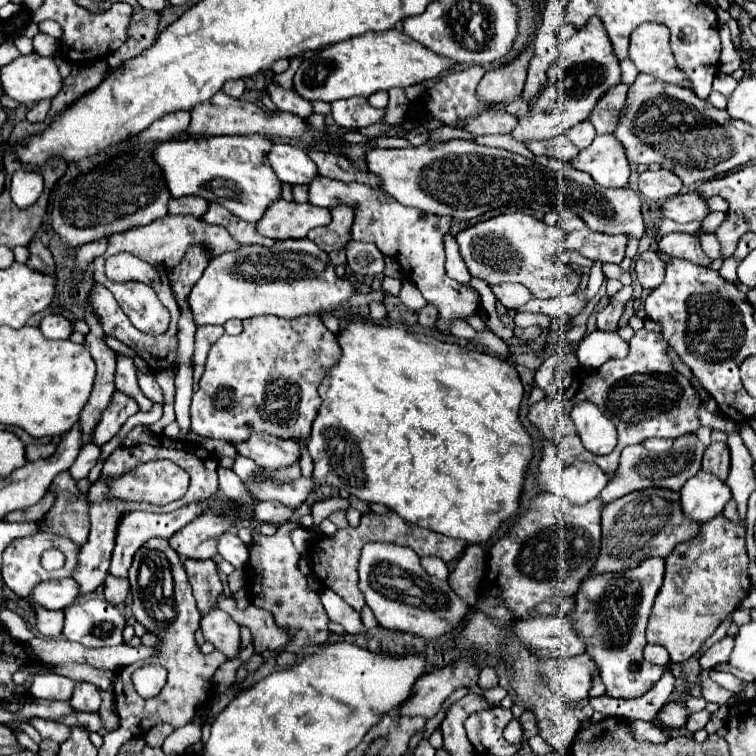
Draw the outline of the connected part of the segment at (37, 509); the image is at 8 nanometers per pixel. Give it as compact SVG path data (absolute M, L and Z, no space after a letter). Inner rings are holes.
M47 492L47 494L41 498L41 502L37 502L35 506L31 506L31 508L27 508L27 510L11 512L5 520L7 520L7 522L35 522L35 520L39 520L39 518L45 516L45 512L51 508L53 500L55 500L55 496Z

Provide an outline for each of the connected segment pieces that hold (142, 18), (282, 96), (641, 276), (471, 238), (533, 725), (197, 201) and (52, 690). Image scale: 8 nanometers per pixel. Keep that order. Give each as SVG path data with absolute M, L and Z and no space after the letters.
M137 8L133 10L129 28L127 28L127 40L125 44L115 50L111 56L107 56L109 66L117 68L125 60L141 54L145 48L149 48L159 34L159 22L161 22L161 12L159 10L147 10L147 8Z
M271 84L267 90L269 90L269 96L271 96L273 104L275 104L281 112L291 112L291 114L297 114L297 116L301 116L301 118L307 118L307 116L313 114L311 102L303 100L301 96L297 96L297 92L285 90L285 88L279 86L279 84Z
M653 250L643 252L635 262L637 280L645 290L657 288L665 278L665 262L659 260L659 256Z
M509 212L475 226L469 226L457 234L461 256L471 276L487 280L491 286L503 282L519 282L527 286L535 298L557 298L573 294L579 286L579 274L567 264L555 260L555 254L563 248L565 234L559 226L549 226L535 216L523 212Z
M525 710L525 712L523 712L523 716L521 716L521 726L523 726L523 730L525 730L523 740L527 740L527 738L531 738L531 736L537 734L537 722L535 722L535 714L531 714L531 710Z
M183 196L169 200L169 214L191 214L201 218L207 212L207 200L199 196Z
M45 674L45 676L35 676L31 688L27 694L31 698L45 698L45 700L69 700L73 694L75 682L67 676L59 674Z

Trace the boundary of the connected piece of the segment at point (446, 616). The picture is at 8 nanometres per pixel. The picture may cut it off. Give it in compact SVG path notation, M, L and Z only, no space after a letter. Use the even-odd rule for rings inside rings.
M373 542L363 548L359 560L359 590L381 626L405 630L425 640L435 640L451 632L469 608L447 582L423 570L419 556L411 548L385 542Z

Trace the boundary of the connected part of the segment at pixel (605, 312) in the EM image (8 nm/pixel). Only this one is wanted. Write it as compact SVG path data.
M623 286L615 296L611 296L607 306L597 314L597 328L599 330L617 330L617 322L623 314L625 304L631 300L631 296L633 296L631 286Z

